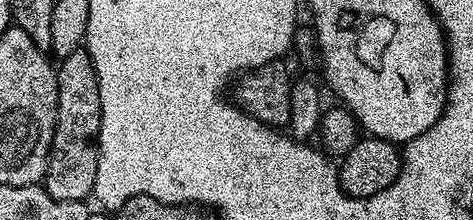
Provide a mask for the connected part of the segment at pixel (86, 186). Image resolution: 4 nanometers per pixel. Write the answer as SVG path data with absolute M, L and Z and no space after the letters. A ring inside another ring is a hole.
M84 50L69 52L57 69L57 113L55 130L51 138L51 150L43 187L56 200L88 201L97 186L99 166L99 130L101 107L99 106L99 82L89 53Z

